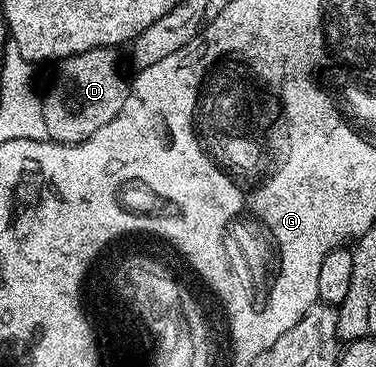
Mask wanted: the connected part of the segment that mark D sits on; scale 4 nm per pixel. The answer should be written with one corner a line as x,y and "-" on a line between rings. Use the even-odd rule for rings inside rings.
112,49
88,50
56,63
57,75
53,87
43,94
43,120
47,123
49,138
54,142
86,142
130,101
129,86
113,65
117,58

